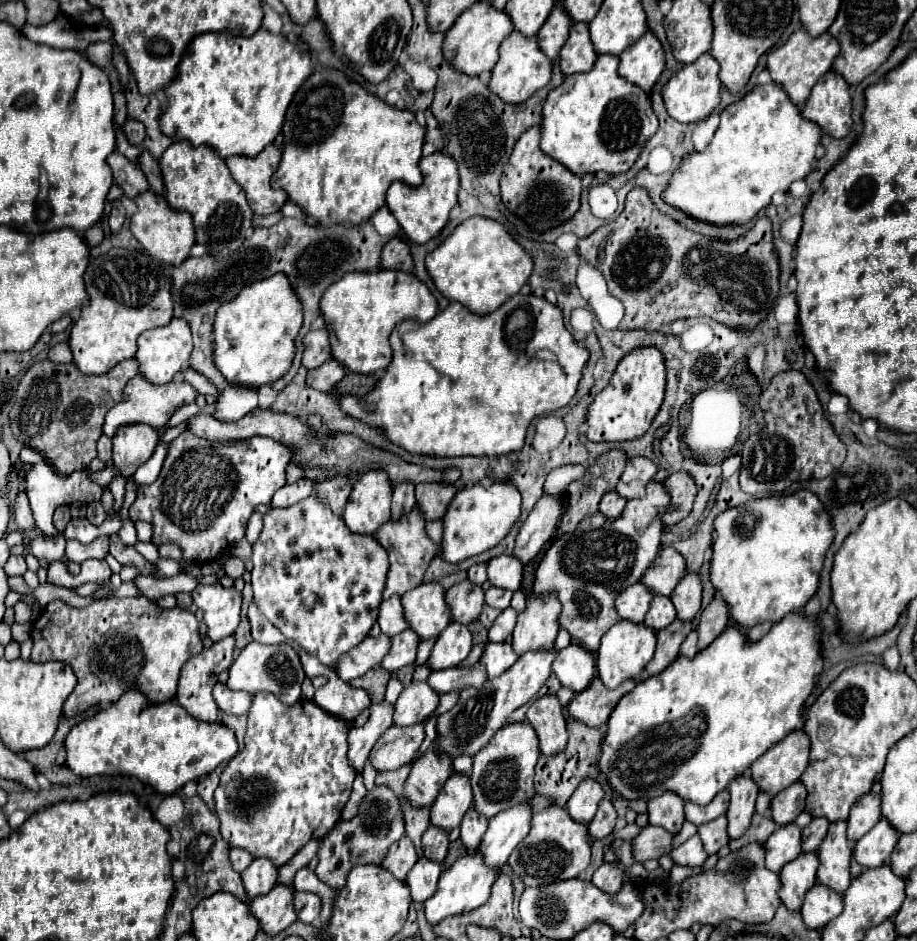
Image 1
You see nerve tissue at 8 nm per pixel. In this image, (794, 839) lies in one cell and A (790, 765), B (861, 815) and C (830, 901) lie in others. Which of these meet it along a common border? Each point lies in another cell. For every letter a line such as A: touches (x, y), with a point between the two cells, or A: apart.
A: apart
B: apart
C: apart

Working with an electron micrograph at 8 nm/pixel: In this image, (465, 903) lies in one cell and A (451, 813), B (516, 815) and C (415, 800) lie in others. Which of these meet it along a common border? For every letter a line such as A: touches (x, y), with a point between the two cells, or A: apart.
A: apart
B: touches (484, 862)
C: apart

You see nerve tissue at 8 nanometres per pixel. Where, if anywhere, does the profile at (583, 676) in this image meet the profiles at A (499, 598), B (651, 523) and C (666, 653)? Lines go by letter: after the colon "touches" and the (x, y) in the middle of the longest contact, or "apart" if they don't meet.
A: apart
B: touches (583, 646)
C: apart

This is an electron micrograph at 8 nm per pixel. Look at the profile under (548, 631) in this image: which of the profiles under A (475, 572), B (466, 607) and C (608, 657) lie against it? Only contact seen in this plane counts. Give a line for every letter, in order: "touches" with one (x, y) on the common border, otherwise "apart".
A: apart
B: apart
C: apart

